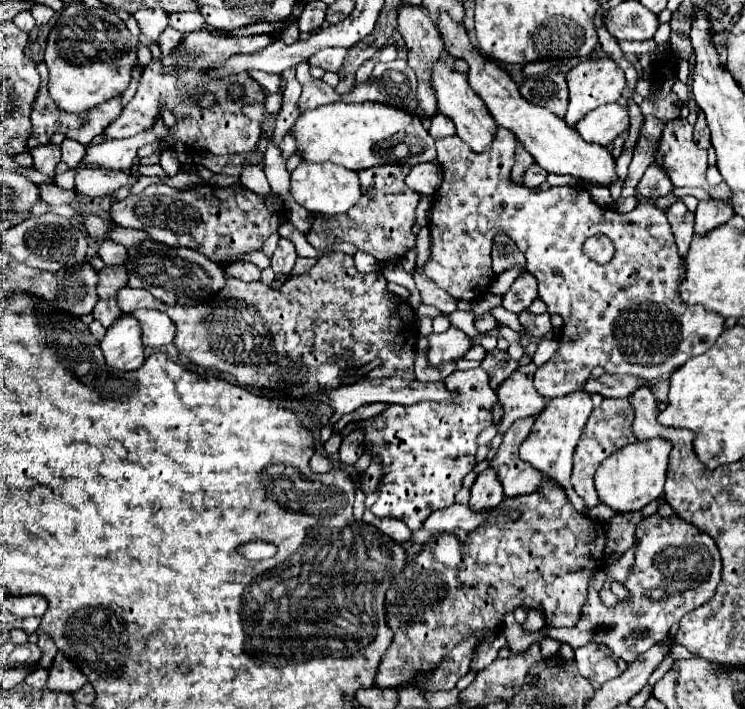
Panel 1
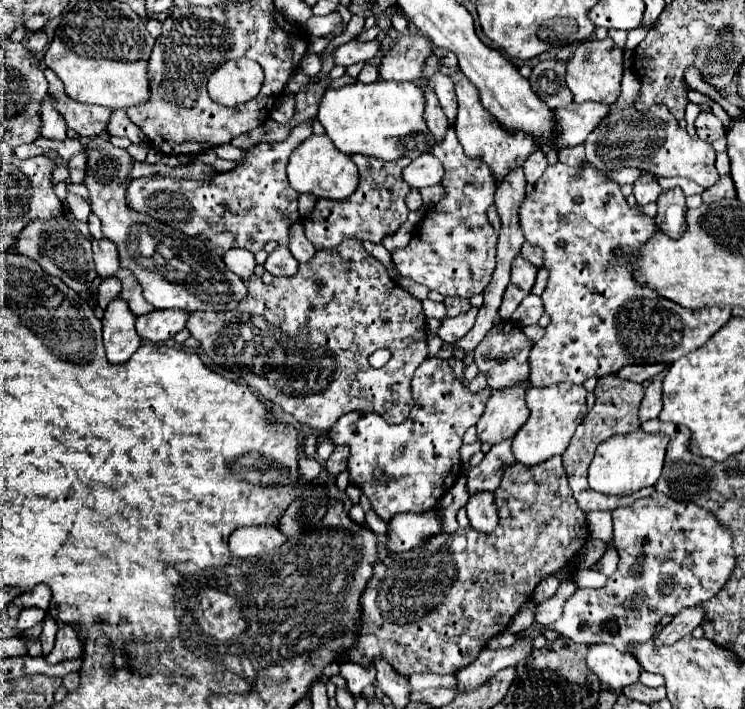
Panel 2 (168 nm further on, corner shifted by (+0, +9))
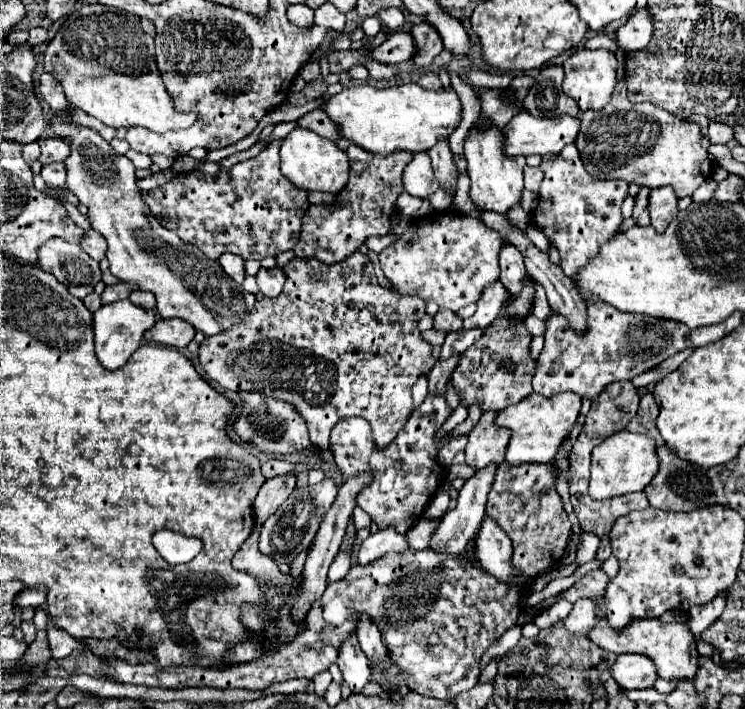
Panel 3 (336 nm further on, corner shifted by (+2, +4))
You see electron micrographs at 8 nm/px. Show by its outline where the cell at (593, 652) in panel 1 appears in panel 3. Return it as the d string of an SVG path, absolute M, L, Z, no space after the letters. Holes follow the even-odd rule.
M618 655L610 675L622 689L646 689L658 679L654 663L642 655Z

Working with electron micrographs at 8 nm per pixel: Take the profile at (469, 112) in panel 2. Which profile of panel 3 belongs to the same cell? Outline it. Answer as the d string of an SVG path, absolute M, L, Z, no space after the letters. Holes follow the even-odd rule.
M482 119L472 125L466 143L464 143L464 157L468 161L468 177L472 181L470 189L470 199L484 211L496 211L496 213L506 213L512 205L520 201L520 193L524 189L522 183L522 169L524 169L524 157L508 157L504 153L506 137L498 127L486 127L480 129Z

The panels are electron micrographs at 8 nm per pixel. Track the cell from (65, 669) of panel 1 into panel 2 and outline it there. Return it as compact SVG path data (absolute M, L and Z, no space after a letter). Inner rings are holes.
M60 626L56 634L54 650L46 656L50 664L58 664L64 660L74 660L82 656L82 638L76 628L72 626Z

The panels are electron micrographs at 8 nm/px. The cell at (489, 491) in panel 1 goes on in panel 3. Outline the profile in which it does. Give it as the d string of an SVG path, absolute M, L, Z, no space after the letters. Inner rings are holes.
M484 517L480 523L480 529L474 537L474 555L486 571L494 573L498 581L512 581L512 541L492 517Z

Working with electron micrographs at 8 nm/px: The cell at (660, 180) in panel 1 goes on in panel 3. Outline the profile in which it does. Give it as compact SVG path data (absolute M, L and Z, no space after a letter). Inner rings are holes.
M641 187L638 195L635 197L635 206L632 217L638 219L638 225L650 225L650 216L648 211L648 197L650 189Z

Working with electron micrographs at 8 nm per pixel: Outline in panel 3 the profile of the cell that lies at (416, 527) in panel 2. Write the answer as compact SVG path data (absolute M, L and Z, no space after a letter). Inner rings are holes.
M386 527L374 535L370 535L358 549L358 565L374 563L376 559L388 553L404 553L408 551L408 539L404 533L398 533L394 527Z

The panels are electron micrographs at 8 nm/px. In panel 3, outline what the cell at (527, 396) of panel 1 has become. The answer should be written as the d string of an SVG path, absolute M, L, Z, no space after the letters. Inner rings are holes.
M486 411L482 413L478 425L468 435L468 445L464 449L466 463L474 465L476 469L486 467L488 463L502 463L504 451L510 443L508 429L502 429L494 423L498 417L498 411Z

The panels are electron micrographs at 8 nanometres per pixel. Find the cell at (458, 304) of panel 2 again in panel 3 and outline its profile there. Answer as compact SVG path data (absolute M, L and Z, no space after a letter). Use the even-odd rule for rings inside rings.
M440 309L440 311L434 315L434 329L444 331L444 333L460 331L460 329L462 329L462 319L460 319L454 311Z

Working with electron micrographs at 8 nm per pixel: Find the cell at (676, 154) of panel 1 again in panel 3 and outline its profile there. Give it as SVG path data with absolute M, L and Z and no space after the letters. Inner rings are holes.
M618 81L612 101L602 111L582 113L576 147L592 177L624 179L650 189L670 185L676 197L692 195L712 175L712 161L700 145L700 127L652 103L630 103L624 81Z

